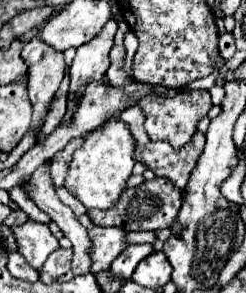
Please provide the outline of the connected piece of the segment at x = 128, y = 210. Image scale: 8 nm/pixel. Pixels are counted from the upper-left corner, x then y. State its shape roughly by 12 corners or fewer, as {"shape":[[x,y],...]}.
{"shape":[[156,177],[126,189],[106,211],[90,209],[100,227],[166,229],[182,193]]}

